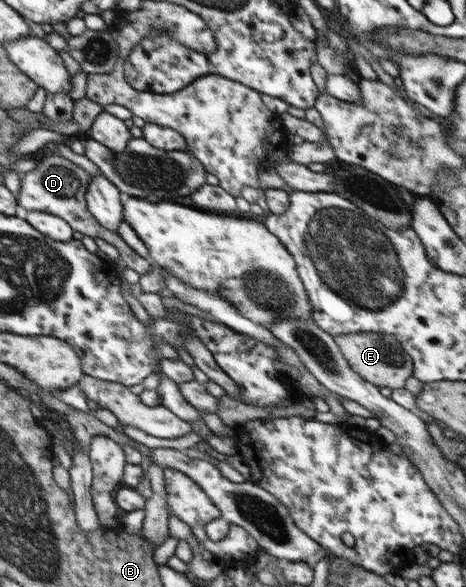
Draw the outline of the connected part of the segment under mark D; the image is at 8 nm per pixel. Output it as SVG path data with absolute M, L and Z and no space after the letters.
M60 155L44 157L32 171L20 175L22 188L16 194L17 204L30 211L50 212L65 219L74 231L79 231L88 237L99 237L113 245L119 252L122 265L134 269L139 275L146 275L152 263L138 255L116 232L102 227L87 207L86 190L90 187L91 175L82 167Z

